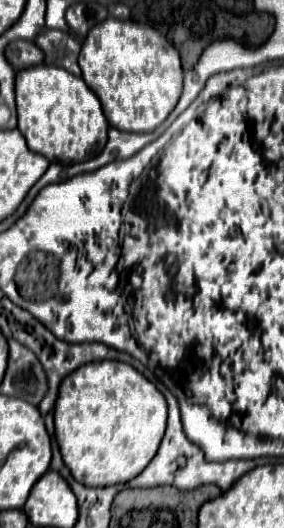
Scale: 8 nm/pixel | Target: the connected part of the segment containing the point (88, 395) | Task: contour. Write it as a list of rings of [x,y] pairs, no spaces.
[[[89,362],[79,366],[59,384],[59,396],[55,400],[55,438],[63,456],[65,466],[71,470],[73,478],[85,486],[107,486],[123,484],[133,480],[151,462],[163,438],[163,428],[167,426],[167,402],[163,394],[151,384],[141,372],[125,362]]]

